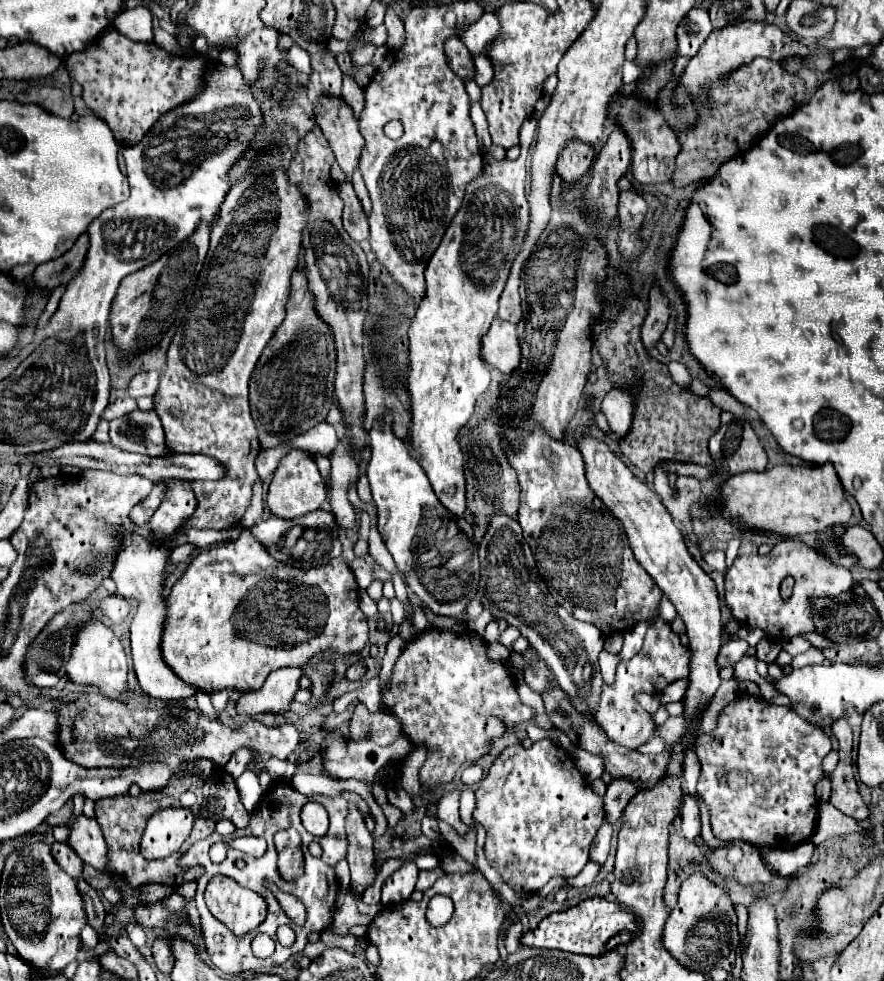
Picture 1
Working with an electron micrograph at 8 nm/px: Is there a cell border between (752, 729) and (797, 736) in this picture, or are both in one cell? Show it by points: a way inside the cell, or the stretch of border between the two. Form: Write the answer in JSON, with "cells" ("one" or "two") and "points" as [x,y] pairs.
{"cells":"one","points":[[793,735]]}

